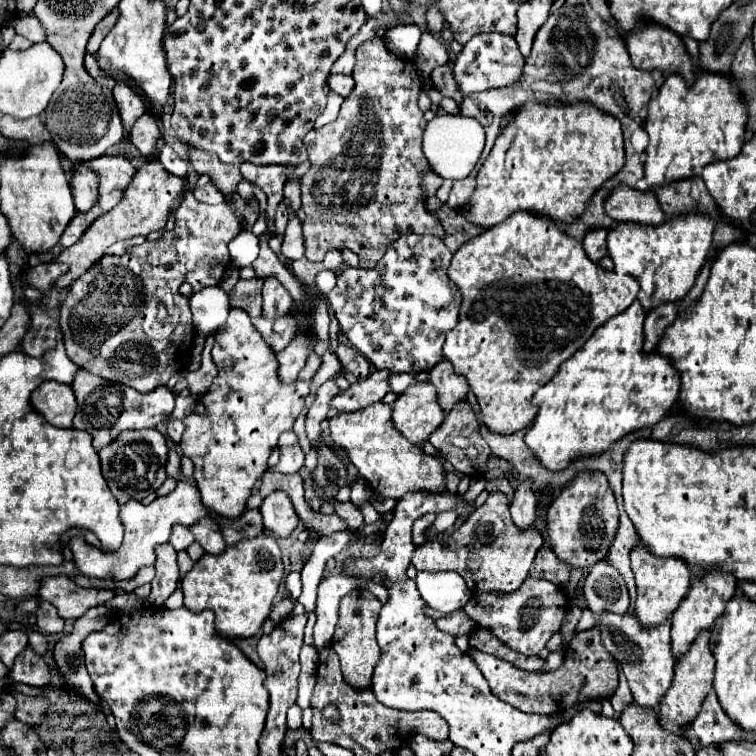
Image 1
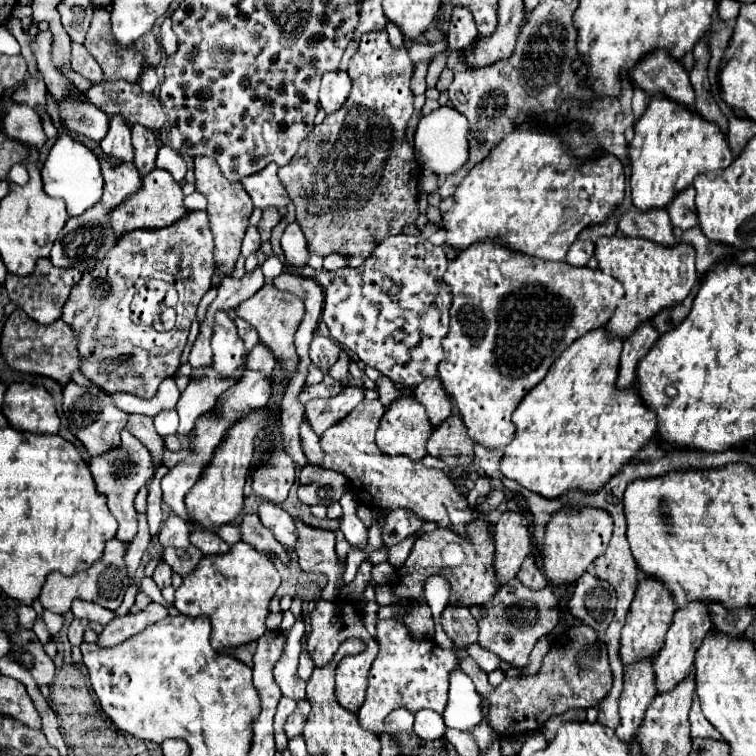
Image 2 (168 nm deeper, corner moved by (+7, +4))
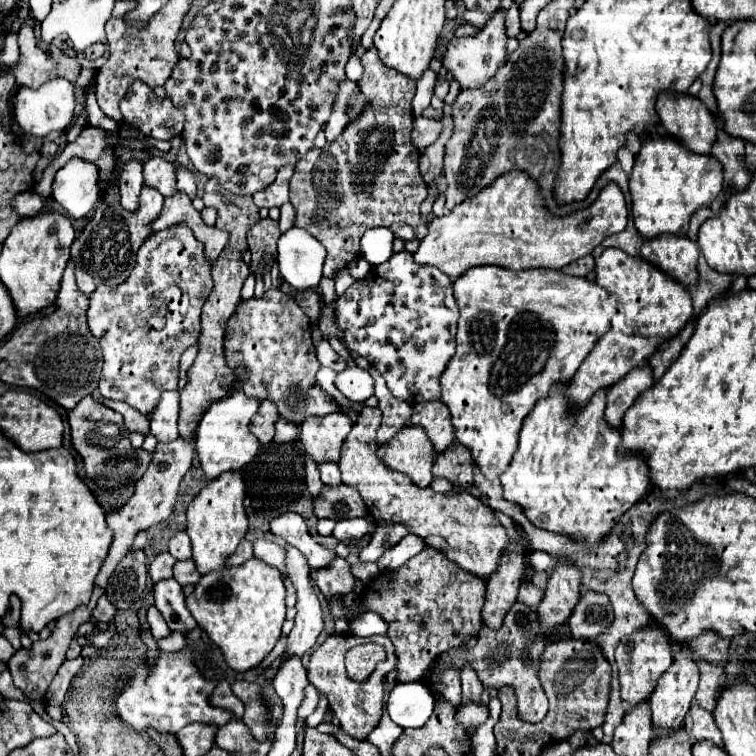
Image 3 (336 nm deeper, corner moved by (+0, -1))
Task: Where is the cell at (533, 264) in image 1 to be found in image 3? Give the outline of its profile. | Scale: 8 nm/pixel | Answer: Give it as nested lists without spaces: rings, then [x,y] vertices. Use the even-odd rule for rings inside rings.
[[[471,268],[471,272],[467,272],[467,276],[461,276],[459,280],[453,282],[453,296],[457,300],[459,306],[459,328],[457,328],[457,352],[451,358],[451,362],[447,364],[443,376],[441,376],[441,402],[449,408],[451,412],[451,422],[455,428],[455,438],[461,446],[471,450],[473,462],[475,466],[481,468],[483,476],[487,480],[497,480],[507,464],[511,462],[511,456],[515,454],[517,442],[519,442],[519,430],[523,426],[525,416],[533,410],[533,406],[541,400],[547,398],[549,390],[557,384],[569,384],[569,380],[573,378],[573,374],[577,372],[577,368],[581,366],[581,362],[587,356],[587,350],[591,350],[591,346],[595,344],[595,340],[607,332],[609,328],[609,318],[611,318],[611,306],[609,306],[609,296],[603,288],[599,288],[597,284],[585,280],[585,278],[575,278],[575,276],[567,276],[561,270],[559,272],[543,272],[543,270],[531,270],[531,272],[503,272],[501,268]]]

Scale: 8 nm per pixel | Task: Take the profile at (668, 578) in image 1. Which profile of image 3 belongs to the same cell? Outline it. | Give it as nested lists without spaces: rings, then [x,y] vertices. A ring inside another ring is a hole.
[[[651,622],[649,628],[641,630],[641,632],[633,632],[631,636],[625,636],[617,650],[615,650],[615,660],[617,660],[617,668],[619,668],[619,684],[621,684],[621,700],[627,702],[631,708],[649,700],[657,680],[661,678],[661,674],[667,672],[667,668],[671,666],[671,648],[669,648],[669,636],[663,632],[663,628],[659,628],[659,624]]]

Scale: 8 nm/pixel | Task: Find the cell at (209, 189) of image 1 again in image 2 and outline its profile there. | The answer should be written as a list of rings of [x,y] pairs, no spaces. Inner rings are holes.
[[[194,191],[192,195],[184,197],[186,209],[206,209],[206,197],[200,191]]]

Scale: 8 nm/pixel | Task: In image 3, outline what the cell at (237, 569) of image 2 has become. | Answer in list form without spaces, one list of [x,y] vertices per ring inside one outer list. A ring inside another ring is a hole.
[[[251,558],[237,568],[227,566],[223,572],[203,576],[193,594],[187,596],[187,608],[211,642],[219,646],[229,668],[235,672],[249,672],[263,662],[281,638],[287,608],[283,578],[263,560]]]

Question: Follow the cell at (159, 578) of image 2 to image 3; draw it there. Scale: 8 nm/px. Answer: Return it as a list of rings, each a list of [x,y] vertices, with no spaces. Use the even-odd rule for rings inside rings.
[[[175,578],[161,580],[155,584],[155,606],[171,630],[177,630],[187,636],[193,628],[197,628],[193,614],[185,606],[183,588]]]

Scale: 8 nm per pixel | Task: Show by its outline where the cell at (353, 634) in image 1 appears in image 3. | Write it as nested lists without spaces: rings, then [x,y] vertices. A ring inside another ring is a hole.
[[[337,636],[337,642],[323,642],[313,654],[311,654],[311,662],[307,668],[307,678],[309,682],[317,688],[317,692],[321,692],[327,700],[329,700],[329,710],[333,712],[333,716],[339,720],[339,726],[351,734],[357,740],[367,740],[367,736],[375,730],[375,726],[379,724],[381,716],[383,716],[383,678],[395,670],[395,650],[393,650],[393,642],[387,636],[369,636],[369,638],[359,638],[359,636]],[[365,642],[377,642],[381,646],[385,646],[387,650],[387,660],[381,662],[377,666],[377,670],[373,672],[373,676],[365,682],[353,682],[347,672],[345,672],[345,652],[357,644],[365,644]]]

